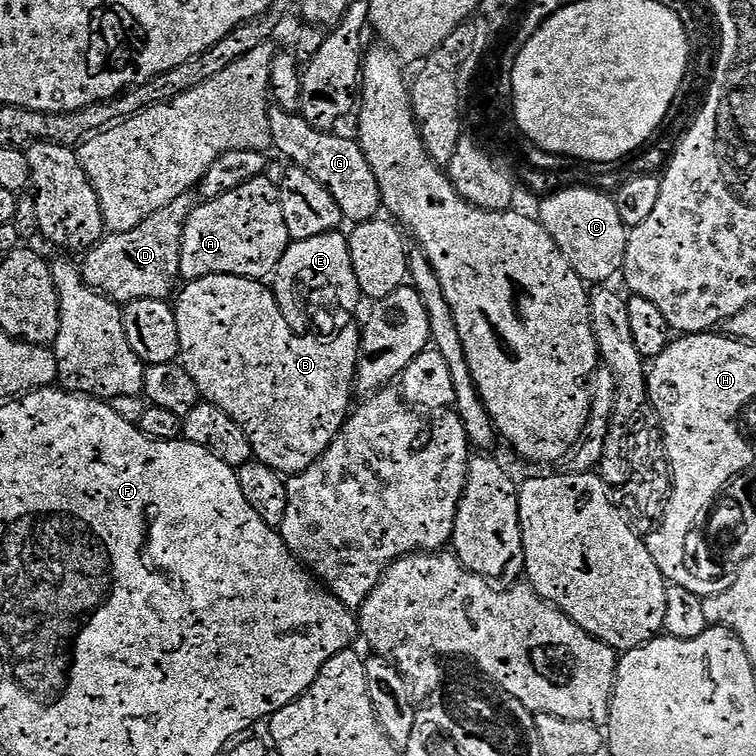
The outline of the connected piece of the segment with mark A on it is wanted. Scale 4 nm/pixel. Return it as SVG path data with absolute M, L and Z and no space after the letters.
M261 174L245 179L245 184L216 196L213 200L197 203L184 224L184 234L180 243L180 276L195 278L198 276L213 276L214 274L230 274L231 276L248 276L252 280L263 281L264 276L271 277L284 251L290 243L288 222L284 217L282 192L275 183L267 180L268 176Z

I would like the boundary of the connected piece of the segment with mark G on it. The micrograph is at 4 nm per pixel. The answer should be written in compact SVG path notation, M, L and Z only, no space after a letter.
M277 104L269 105L268 120L275 151L284 154L295 167L306 169L312 177L326 185L342 210L345 221L351 221L352 224L364 223L375 219L381 213L383 196L373 168L357 139L315 128L306 122L301 113Z

